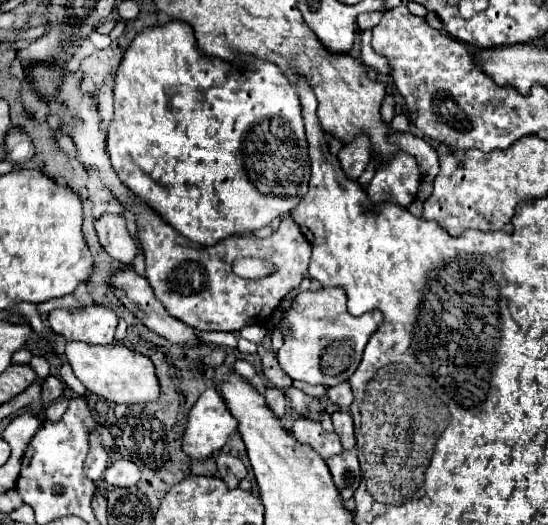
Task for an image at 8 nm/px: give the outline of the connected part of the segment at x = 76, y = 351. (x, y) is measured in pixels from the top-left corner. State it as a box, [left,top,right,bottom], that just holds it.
[64,343,158,403]

